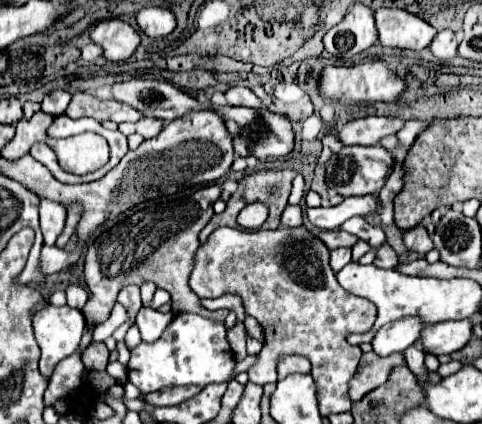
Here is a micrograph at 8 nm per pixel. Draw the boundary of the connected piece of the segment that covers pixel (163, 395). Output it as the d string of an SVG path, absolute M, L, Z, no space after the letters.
M179 386L179 388L169 388L169 390L157 390L153 394L143 394L141 398L149 406L175 406L183 400L189 400L197 392L201 392L199 386Z

